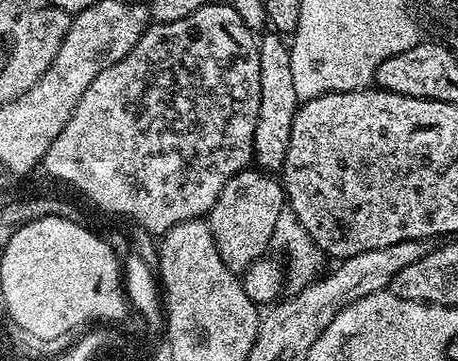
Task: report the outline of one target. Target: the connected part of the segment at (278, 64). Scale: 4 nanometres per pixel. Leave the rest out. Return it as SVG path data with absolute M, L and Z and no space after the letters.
M273 30L267 31L267 33L266 37L261 37L258 40L260 110L256 118L252 160L259 169L274 174L281 169L284 162L284 154L288 152L288 138L292 132L292 122L294 121L294 115L298 113L300 101L296 98L296 90L292 90L290 49L287 41Z

